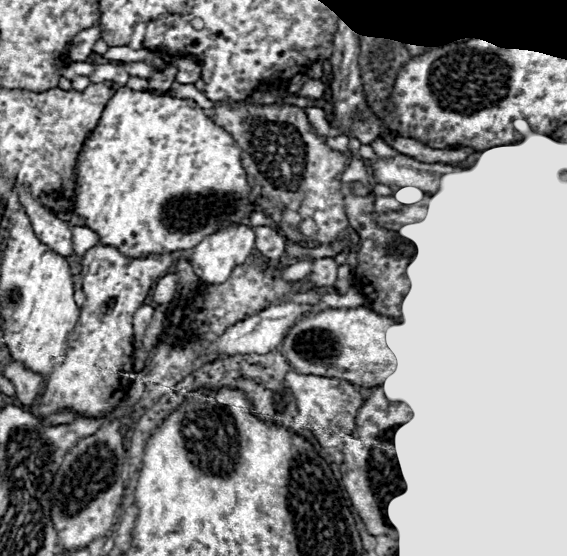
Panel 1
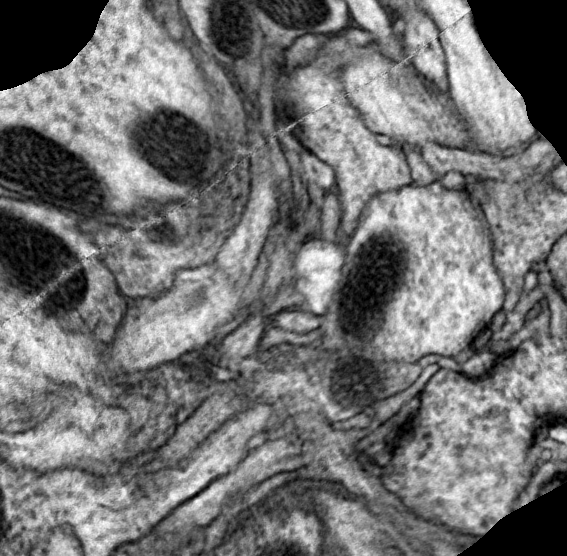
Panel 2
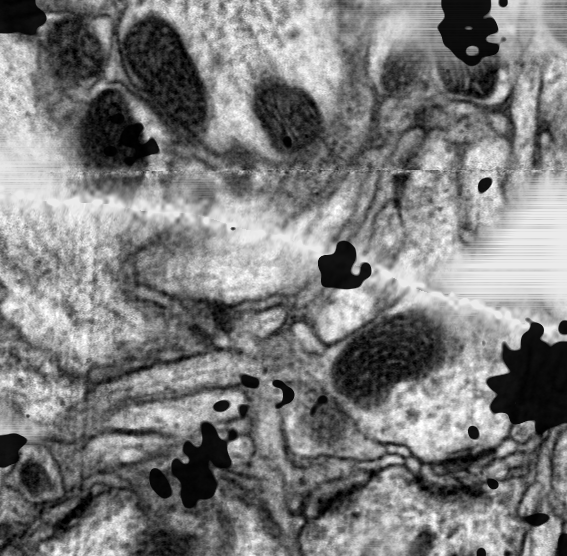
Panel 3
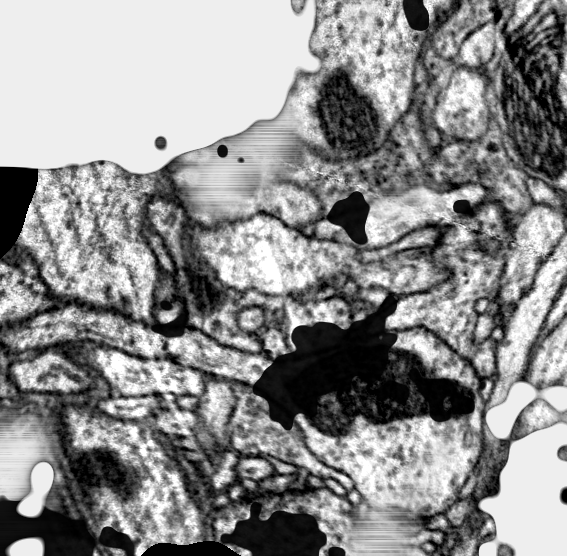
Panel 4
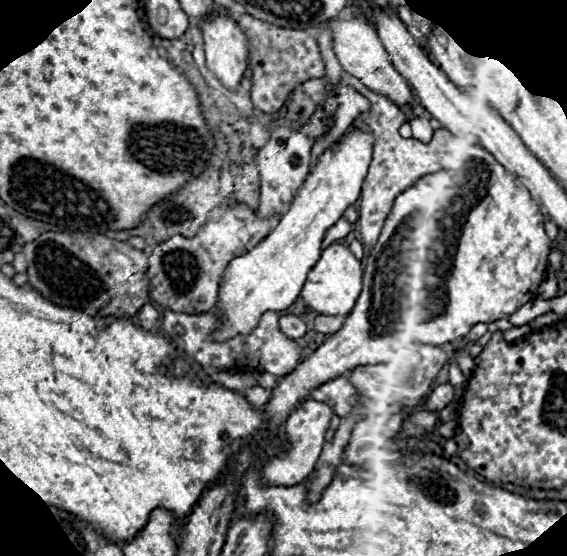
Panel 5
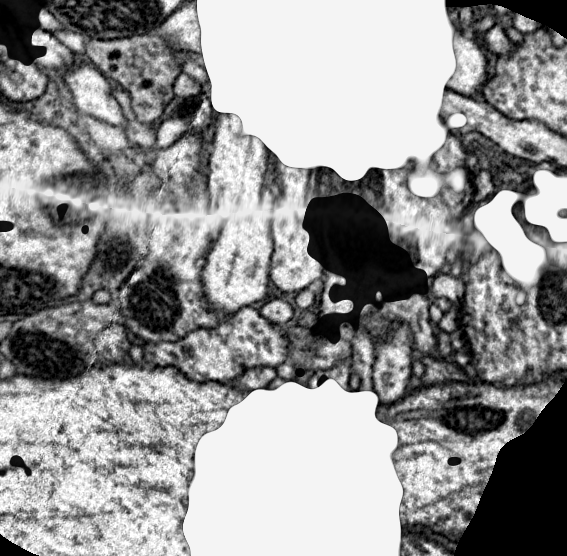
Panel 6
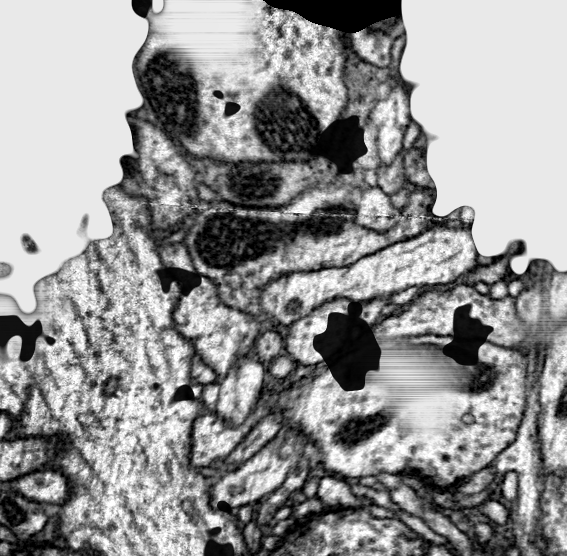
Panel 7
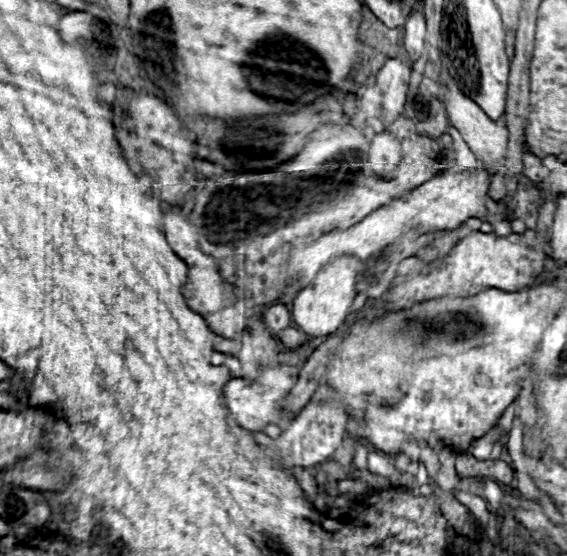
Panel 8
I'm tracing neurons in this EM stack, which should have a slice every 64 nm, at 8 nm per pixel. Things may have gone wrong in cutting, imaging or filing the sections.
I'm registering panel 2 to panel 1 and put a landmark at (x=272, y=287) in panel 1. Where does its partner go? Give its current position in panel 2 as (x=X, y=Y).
(x=261, y=300)

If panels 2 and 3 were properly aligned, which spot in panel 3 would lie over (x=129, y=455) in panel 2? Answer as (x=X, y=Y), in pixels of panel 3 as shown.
(x=101, y=363)

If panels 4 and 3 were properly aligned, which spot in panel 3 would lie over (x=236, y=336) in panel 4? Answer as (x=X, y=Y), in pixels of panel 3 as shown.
(x=263, y=339)

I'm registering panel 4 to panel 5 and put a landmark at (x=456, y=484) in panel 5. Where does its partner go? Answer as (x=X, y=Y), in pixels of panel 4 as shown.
(x=192, y=524)

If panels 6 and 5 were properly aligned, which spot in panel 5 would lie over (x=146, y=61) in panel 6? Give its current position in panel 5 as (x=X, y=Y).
(x=288, y=52)

